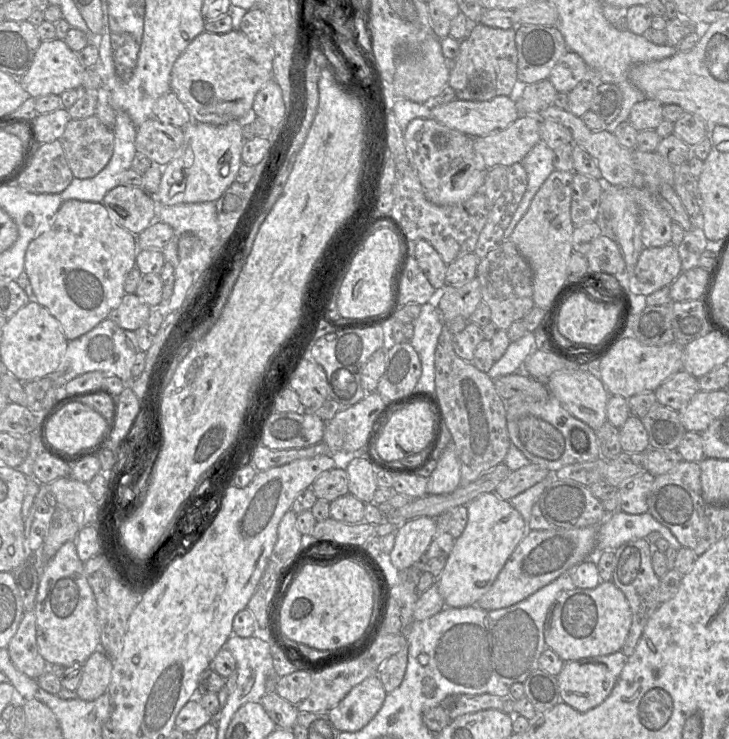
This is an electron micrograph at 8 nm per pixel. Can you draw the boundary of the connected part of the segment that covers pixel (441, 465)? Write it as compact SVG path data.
M452 440L441 453L434 471L428 477L426 492L427 494L450 493L460 485L460 464Z

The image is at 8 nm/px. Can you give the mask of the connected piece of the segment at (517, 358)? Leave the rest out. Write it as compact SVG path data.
M527 332L520 339L510 342L503 356L494 362L487 372L493 380L499 376L514 374L522 370L526 359L535 349L535 338L533 332Z

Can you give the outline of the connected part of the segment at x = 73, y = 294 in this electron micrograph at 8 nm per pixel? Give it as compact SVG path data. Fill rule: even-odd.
M67 200L58 210L49 231L34 239L25 254L26 272L36 302L59 321L68 341L89 332L107 319L122 302L127 274L136 266L137 236L117 224L102 202Z

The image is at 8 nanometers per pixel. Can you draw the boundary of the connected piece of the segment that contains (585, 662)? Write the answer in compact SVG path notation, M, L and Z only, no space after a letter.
M622 651L613 654L566 661L556 676L562 701L578 712L588 712L599 706L615 687L628 657Z

